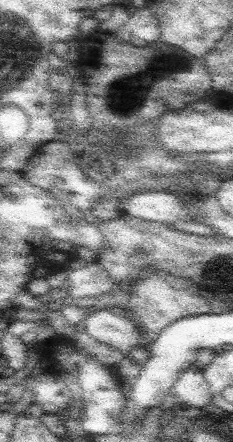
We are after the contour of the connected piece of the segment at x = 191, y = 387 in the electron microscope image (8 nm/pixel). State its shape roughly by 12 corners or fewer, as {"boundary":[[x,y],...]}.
{"boundary":[[194,364],[171,391],[184,406],[212,409],[205,373]]}

